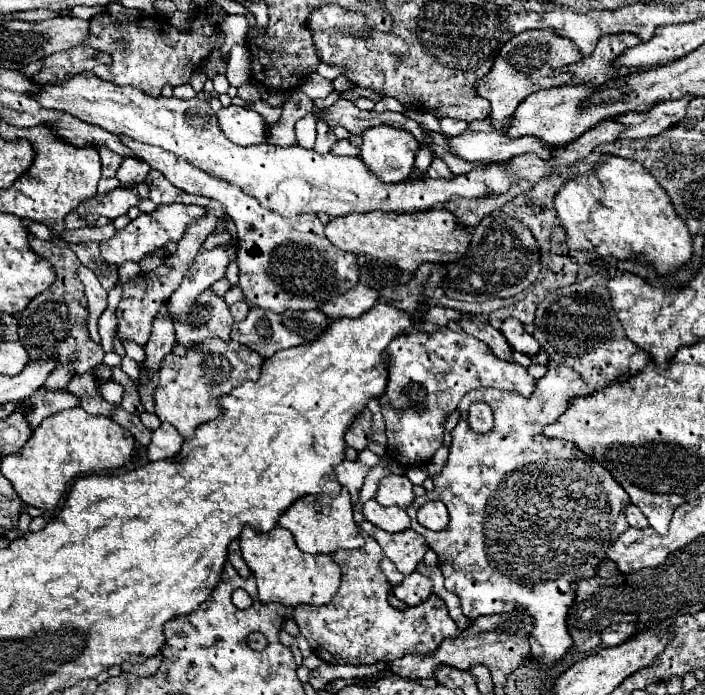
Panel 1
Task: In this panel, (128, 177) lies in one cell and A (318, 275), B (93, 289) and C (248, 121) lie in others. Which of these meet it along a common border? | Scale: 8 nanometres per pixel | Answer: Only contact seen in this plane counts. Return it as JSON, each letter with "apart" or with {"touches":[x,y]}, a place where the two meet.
{"A":{"touches":[143,161]},"B":"apart","C":"apart"}

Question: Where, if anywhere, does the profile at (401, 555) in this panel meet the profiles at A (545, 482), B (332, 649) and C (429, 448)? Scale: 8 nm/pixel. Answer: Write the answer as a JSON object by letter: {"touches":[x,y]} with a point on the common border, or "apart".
{"A":{"touches":[421,535]},"B":{"touches":[375,541]},"C":"apart"}

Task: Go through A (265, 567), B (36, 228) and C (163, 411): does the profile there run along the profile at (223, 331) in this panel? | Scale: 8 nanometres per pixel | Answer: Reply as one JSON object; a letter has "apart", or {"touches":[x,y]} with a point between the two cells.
{"A":"apart","B":"apart","C":{"touches":[210,338]}}

